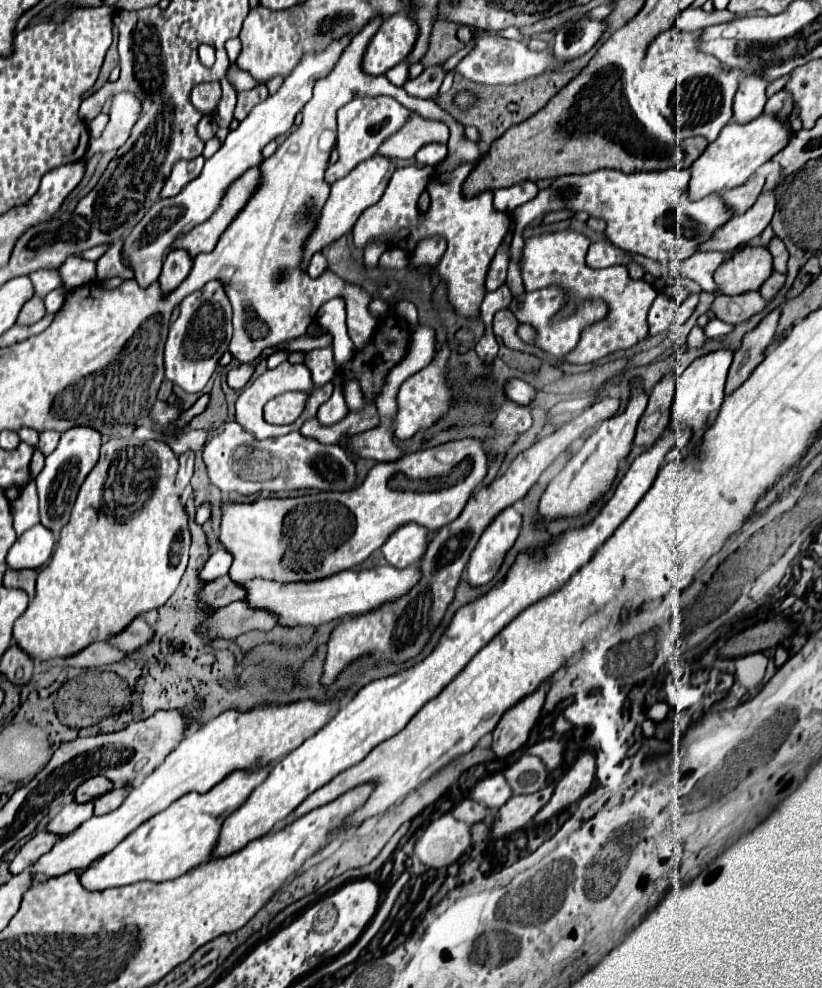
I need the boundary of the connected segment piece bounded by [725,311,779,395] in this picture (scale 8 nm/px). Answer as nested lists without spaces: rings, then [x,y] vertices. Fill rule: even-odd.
[[[771,311],[763,323],[759,323],[751,333],[745,335],[741,349],[733,355],[733,363],[725,383],[725,395],[731,395],[737,387],[741,387],[751,371],[765,359],[765,349],[773,341],[775,327],[779,321],[779,311]]]

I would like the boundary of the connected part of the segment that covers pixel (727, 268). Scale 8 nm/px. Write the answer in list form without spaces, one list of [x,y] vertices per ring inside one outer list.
[[[745,245],[739,247],[733,259],[717,269],[715,283],[725,295],[743,295],[747,291],[759,291],[759,287],[771,277],[771,273],[771,253],[761,245]]]

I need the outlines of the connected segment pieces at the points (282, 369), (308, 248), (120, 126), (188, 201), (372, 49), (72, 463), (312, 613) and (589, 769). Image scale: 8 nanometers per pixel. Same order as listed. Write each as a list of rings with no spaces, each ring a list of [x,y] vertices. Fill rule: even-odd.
[[[283,361],[279,367],[275,367],[275,369],[271,369],[271,371],[265,371],[261,377],[255,379],[251,386],[243,389],[243,393],[241,393],[239,399],[237,399],[235,421],[237,421],[239,425],[247,427],[247,431],[255,433],[257,439],[281,437],[281,435],[287,435],[287,433],[291,433],[291,431],[299,431],[299,427],[303,425],[303,421],[315,417],[319,405],[325,403],[325,401],[331,397],[331,393],[333,393],[333,385],[331,385],[331,383],[327,383],[327,385],[323,385],[323,387],[315,387],[311,379],[311,373],[307,371],[307,367],[304,363],[291,365],[289,361]],[[285,391],[303,391],[303,393],[309,395],[307,401],[305,401],[303,413],[301,413],[299,419],[297,419],[295,423],[291,423],[291,425],[283,425],[283,427],[281,427],[281,425],[269,425],[269,423],[265,423],[265,419],[263,419],[263,407],[265,407],[265,403],[267,403],[269,399],[273,399],[273,397],[285,393]]]
[[[375,155],[363,163],[359,163],[359,167],[355,167],[355,171],[351,171],[351,175],[339,179],[337,183],[331,185],[331,193],[329,193],[329,199],[317,219],[317,225],[315,225],[315,231],[307,237],[307,243],[305,243],[305,249],[303,249],[303,259],[301,259],[301,269],[307,271],[307,261],[311,261],[311,255],[315,255],[315,251],[323,251],[327,245],[335,243],[339,237],[347,235],[355,221],[359,219],[359,215],[377,203],[377,199],[383,195],[391,175],[395,171],[395,163],[387,157],[381,157],[381,155]]]
[[[117,93],[111,99],[109,123],[99,139],[91,143],[93,151],[117,151],[131,135],[131,127],[137,123],[141,103],[131,93]]]
[[[347,33],[341,39],[329,43],[325,51],[303,55],[303,59],[299,61],[299,65],[285,77],[285,81],[279,87],[279,91],[273,93],[273,95],[269,95],[259,105],[255,105],[253,111],[247,115],[247,119],[241,121],[239,127],[227,135],[225,145],[211,159],[205,161],[205,167],[203,167],[201,175],[197,179],[193,179],[179,195],[175,195],[171,199],[157,201],[147,211],[147,215],[141,219],[141,223],[135,225],[135,229],[131,231],[131,235],[123,243],[123,251],[131,259],[131,267],[133,267],[135,279],[139,281],[139,285],[143,289],[149,287],[149,283],[157,281],[157,277],[161,273],[163,255],[169,249],[169,245],[175,241],[175,237],[179,237],[181,233],[191,231],[195,225],[199,225],[205,219],[209,219],[211,213],[219,207],[219,203],[221,203],[227,187],[239,175],[243,175],[247,169],[251,169],[251,167],[255,167],[255,165],[261,163],[261,159],[263,159],[261,157],[261,149],[269,141],[273,141],[275,137],[287,133],[293,127],[295,115],[311,99],[311,91],[313,91],[315,81],[319,81],[321,77],[325,77],[327,73],[331,73],[331,69],[339,61],[343,49],[349,45],[351,37],[353,37],[353,33]]]
[[[395,13],[393,17],[387,17],[367,45],[361,63],[363,71],[375,77],[383,75],[409,57],[417,37],[419,25],[413,17],[409,17],[409,13]]]
[[[73,427],[61,435],[57,449],[51,455],[47,455],[45,467],[35,479],[35,483],[39,495],[41,525],[47,527],[49,531],[59,533],[69,523],[71,507],[77,499],[79,487],[99,459],[99,447],[101,447],[101,435],[97,431],[93,431],[91,427]]]
[[[389,565],[389,569],[371,567],[341,571],[329,579],[307,583],[307,593],[301,589],[301,585],[275,583],[265,579],[253,579],[239,585],[245,589],[245,601],[249,609],[261,609],[275,615],[281,627],[297,627],[297,625],[319,627],[335,619],[371,613],[383,607],[383,603],[394,601],[406,594],[420,579],[421,573],[417,565],[405,569],[397,569]]]
[[[581,753],[575,759],[575,763],[567,767],[565,775],[559,779],[549,803],[543,807],[543,811],[539,811],[539,815],[535,815],[533,827],[547,823],[551,817],[565,811],[571,803],[583,799],[589,793],[593,781],[595,781],[595,757],[591,753]]]

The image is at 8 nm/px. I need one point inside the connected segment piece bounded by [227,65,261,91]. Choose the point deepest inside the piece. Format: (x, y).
(239, 79)

